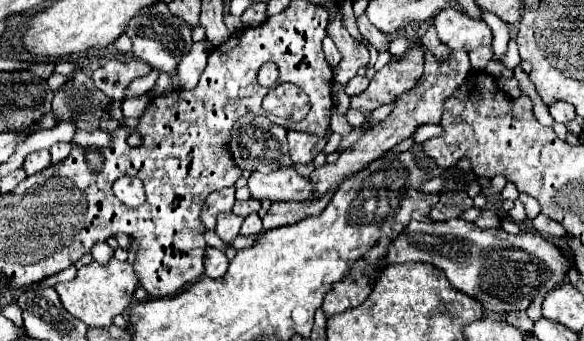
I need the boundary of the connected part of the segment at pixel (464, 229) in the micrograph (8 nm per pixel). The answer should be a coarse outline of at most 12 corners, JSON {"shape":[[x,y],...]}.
{"shape":[[462,218],[382,238],[322,302],[360,306],[374,268],[430,262],[484,310],[526,310],[568,270],[538,232]]}

